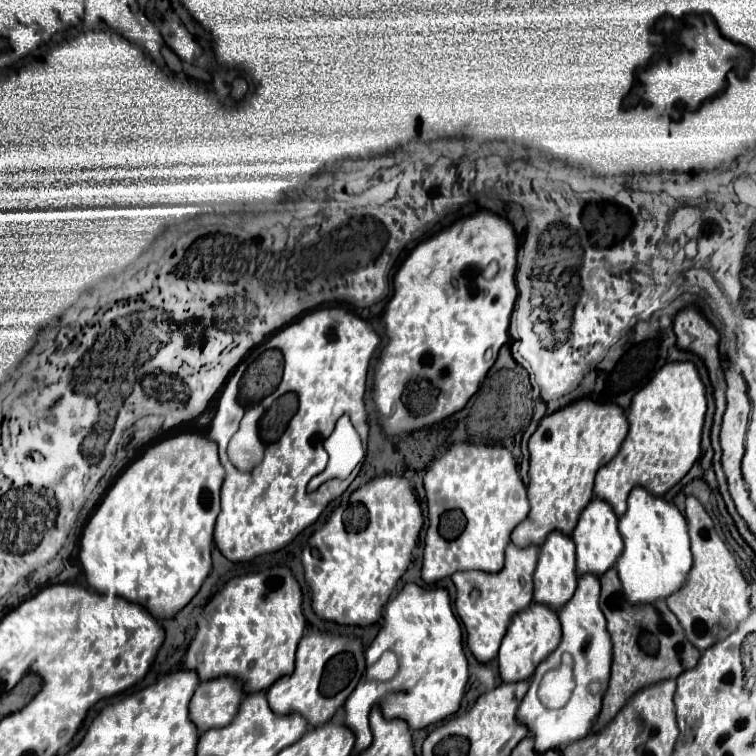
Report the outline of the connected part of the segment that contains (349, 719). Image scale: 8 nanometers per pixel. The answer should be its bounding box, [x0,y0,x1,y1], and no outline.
[343,584,467,754]

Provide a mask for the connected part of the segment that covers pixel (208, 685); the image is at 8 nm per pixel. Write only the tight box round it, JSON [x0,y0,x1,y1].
[189,678,241,734]

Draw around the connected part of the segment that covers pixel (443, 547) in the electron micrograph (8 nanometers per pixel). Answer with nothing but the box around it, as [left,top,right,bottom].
[421,442,529,584]

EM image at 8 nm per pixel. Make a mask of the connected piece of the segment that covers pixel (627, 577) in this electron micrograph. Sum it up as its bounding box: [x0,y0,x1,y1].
[617,488,693,604]

